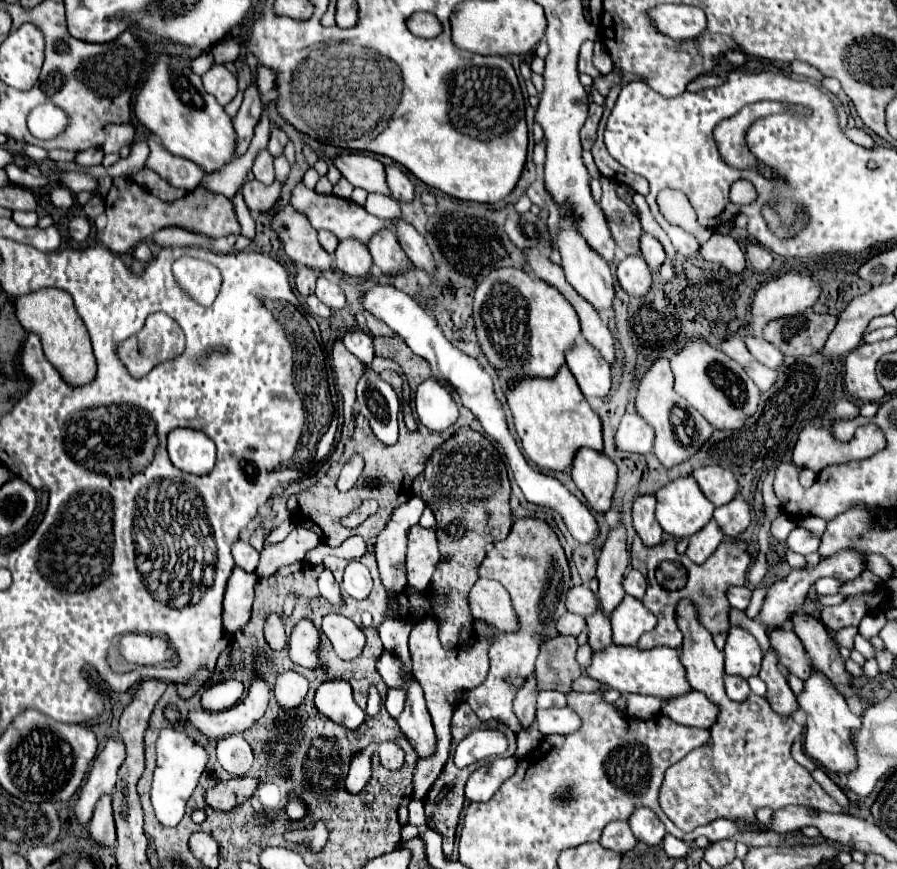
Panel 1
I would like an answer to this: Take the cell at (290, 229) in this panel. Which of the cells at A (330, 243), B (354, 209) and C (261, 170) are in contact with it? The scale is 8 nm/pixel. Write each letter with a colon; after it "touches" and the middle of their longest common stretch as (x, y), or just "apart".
A: touches (322, 246)
B: touches (306, 216)
C: apart

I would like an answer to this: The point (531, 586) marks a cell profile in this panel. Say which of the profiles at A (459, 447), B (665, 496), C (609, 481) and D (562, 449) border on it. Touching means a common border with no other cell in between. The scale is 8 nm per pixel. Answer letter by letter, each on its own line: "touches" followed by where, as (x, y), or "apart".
A: touches (491, 546)
B: apart
C: apart
D: apart

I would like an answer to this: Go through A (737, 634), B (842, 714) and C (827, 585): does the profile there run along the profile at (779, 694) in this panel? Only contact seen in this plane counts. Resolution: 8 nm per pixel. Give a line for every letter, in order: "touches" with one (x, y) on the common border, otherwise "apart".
A: touches (761, 663)
B: touches (797, 702)
C: apart

